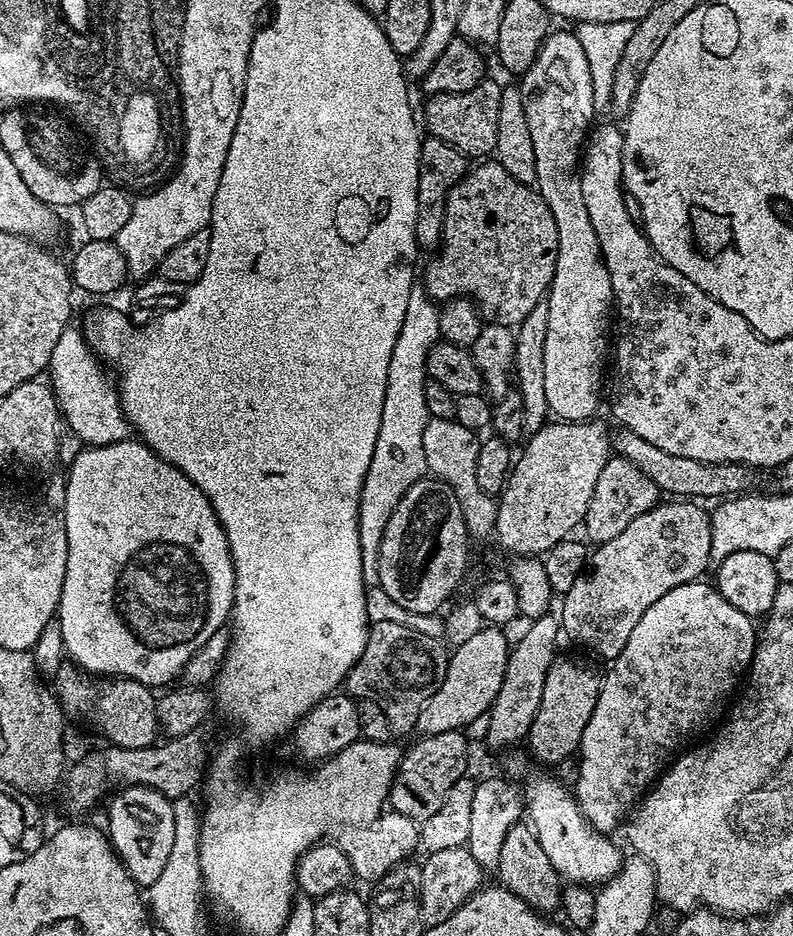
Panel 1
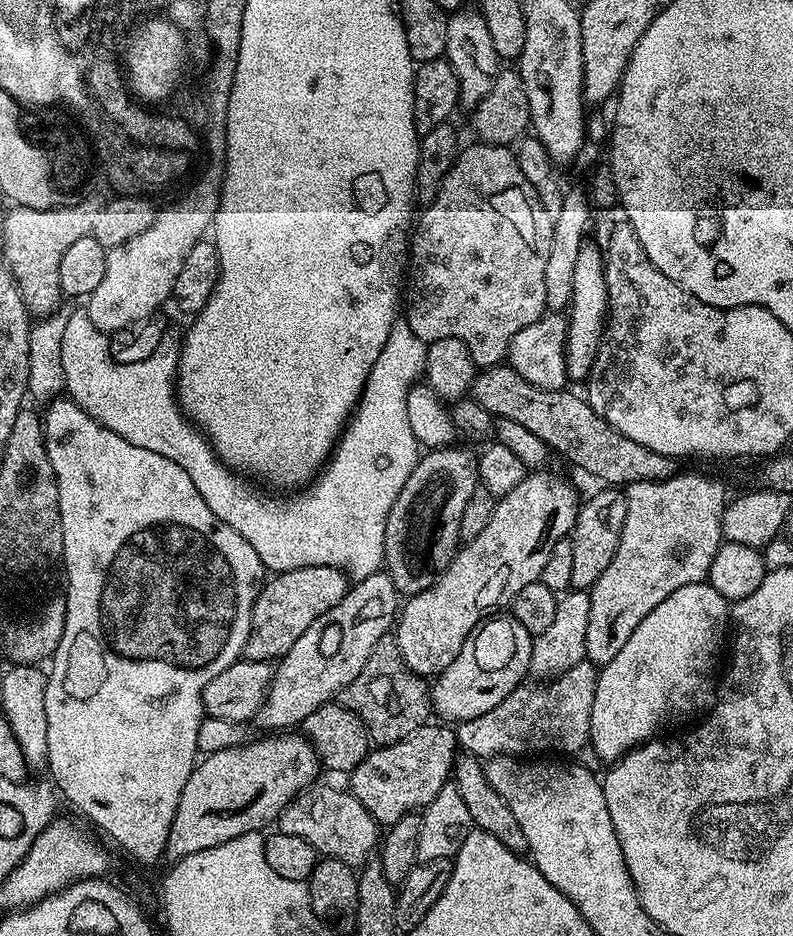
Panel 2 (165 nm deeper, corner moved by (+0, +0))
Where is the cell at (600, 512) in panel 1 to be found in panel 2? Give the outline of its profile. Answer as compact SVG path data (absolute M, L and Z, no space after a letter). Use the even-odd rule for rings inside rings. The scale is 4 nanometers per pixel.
M604 486L599 489L588 501L579 505L576 514L576 524L570 533L574 546L570 582L576 590L590 590L606 566L614 562L614 554L618 550L618 542L622 538L622 526L626 522L626 506L628 497L619 487Z

